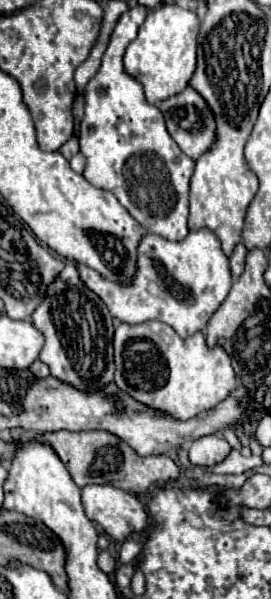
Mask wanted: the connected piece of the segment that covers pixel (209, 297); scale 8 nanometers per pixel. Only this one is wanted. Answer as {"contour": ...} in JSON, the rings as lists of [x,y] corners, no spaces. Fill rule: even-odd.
{"contour":[[[209,229],[193,231],[177,243],[147,233],[139,245],[139,269],[133,285],[107,281],[85,265],[79,265],[79,275],[119,321],[137,325],[157,319],[171,325],[181,339],[187,339],[207,327],[213,311],[217,311],[217,307],[225,301],[225,295],[229,295],[229,287],[233,285],[229,259],[221,251],[221,243],[215,233]]]}

